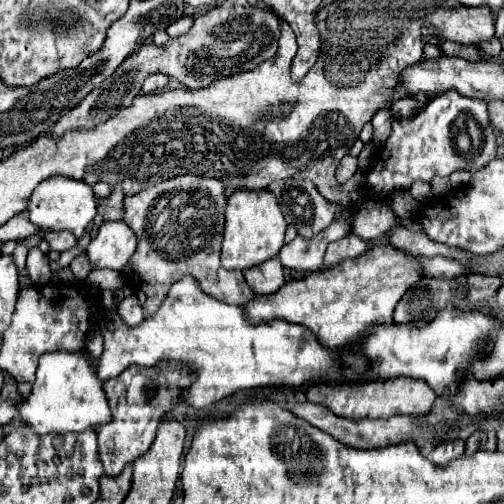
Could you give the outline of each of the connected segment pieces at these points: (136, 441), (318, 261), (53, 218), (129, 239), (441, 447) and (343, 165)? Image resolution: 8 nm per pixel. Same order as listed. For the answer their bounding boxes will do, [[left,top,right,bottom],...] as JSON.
[[96,362,192,476],[278,215,348,272],[26,176,96,238],[86,222,136,270],[428,440,466,466],[336,154,358,184]]

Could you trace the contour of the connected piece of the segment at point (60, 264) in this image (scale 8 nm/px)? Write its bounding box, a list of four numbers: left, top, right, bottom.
[48,247,85,272]

